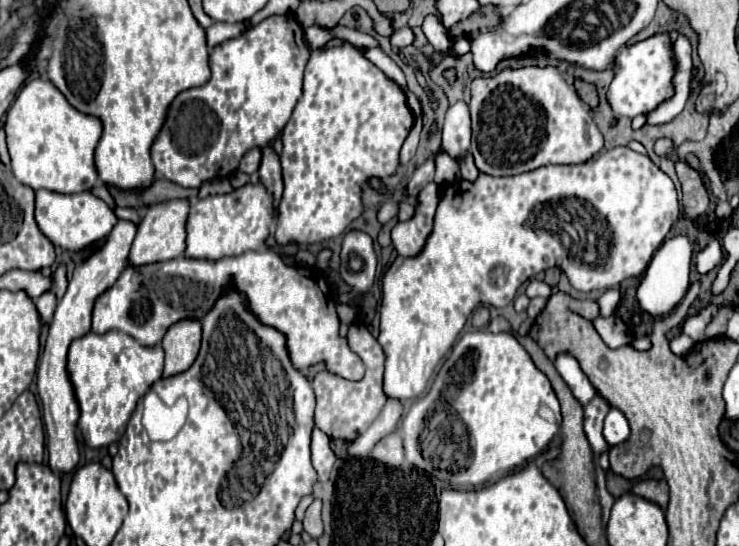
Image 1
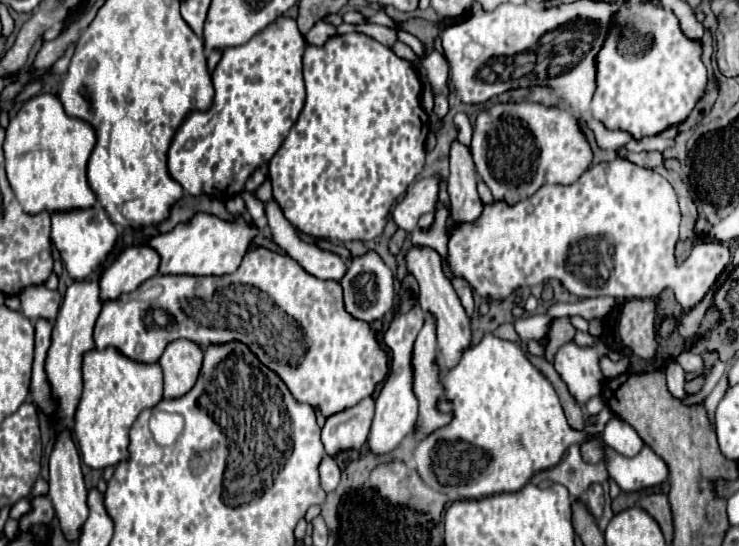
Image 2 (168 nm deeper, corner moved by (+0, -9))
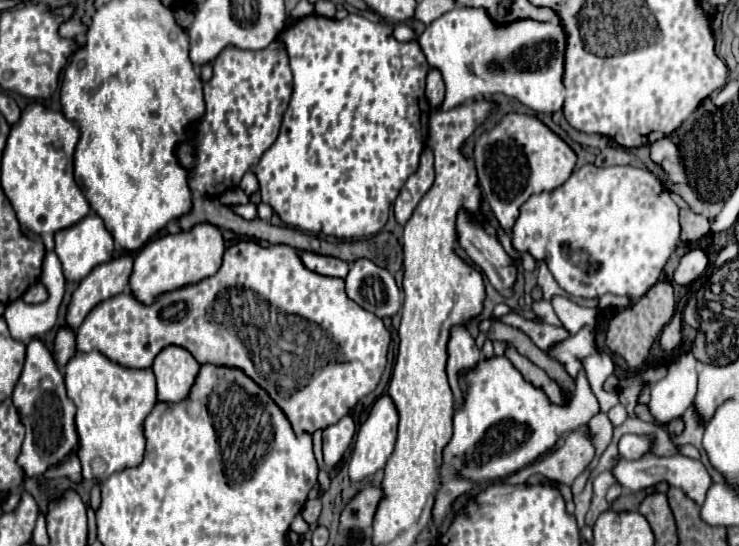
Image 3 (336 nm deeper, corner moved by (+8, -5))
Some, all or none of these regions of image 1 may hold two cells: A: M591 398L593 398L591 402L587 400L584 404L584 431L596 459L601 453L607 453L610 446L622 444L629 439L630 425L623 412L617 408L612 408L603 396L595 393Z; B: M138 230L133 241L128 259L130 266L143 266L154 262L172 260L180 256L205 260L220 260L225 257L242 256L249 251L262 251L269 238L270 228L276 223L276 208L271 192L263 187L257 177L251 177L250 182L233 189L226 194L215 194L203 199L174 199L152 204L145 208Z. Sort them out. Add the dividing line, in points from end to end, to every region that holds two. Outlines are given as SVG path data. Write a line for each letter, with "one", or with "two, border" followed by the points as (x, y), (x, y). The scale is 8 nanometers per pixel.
A: two, border (611, 407), (604, 417), (601, 429), (602, 436), (609, 447)
B: two, border (192, 202), (187, 212), (184, 254)

